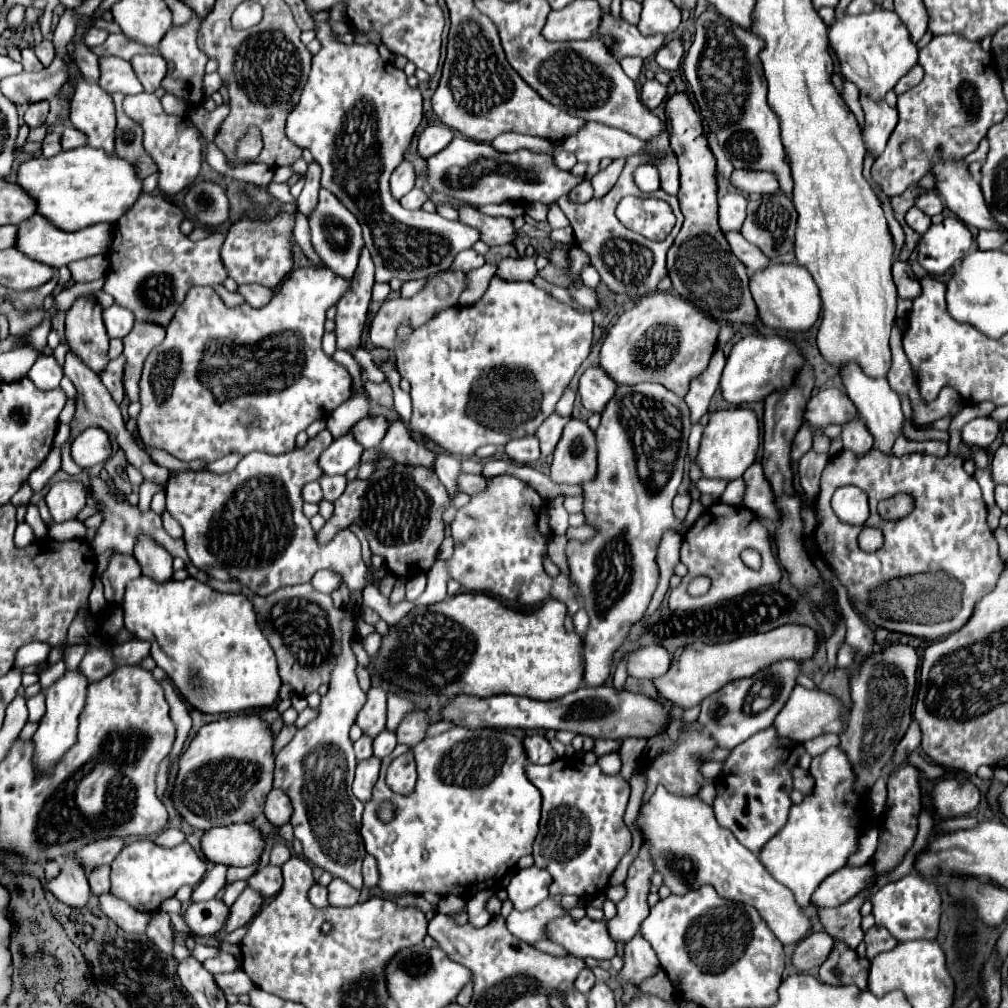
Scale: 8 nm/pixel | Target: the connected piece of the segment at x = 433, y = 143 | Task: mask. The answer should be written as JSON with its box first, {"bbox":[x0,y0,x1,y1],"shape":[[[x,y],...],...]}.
{"bbox":[418,125,454,159],"shape":[[[446,125],[426,127],[418,139],[418,153],[424,159],[428,159],[428,157],[440,153],[442,149],[446,149],[450,145],[450,139],[454,139],[454,133],[450,127],[446,127]]]}

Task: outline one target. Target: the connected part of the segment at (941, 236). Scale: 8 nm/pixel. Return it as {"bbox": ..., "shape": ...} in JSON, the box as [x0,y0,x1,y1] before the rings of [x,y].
{"bbox":[918,217,974,273],"shape":[[[946,217],[922,235],[918,243],[918,263],[928,273],[946,273],[972,251],[972,241],[974,237],[966,223],[956,217]]]}

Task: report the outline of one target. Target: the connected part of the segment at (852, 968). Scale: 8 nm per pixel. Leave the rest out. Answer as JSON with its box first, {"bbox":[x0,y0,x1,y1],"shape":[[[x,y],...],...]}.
{"bbox":[820,941,868,989],"shape":[[[836,941],[834,951],[820,967],[820,979],[828,985],[856,985],[858,989],[868,989],[868,969],[868,959],[860,959],[854,949]]]}

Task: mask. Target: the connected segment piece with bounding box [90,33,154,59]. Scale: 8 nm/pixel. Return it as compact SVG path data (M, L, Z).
M110 35L102 45L90 49L94 51L98 57L120 57L120 59L132 59L134 55L140 55L140 53L154 53L154 49L150 47L144 47L144 45L138 45L136 41L128 39L126 35Z

